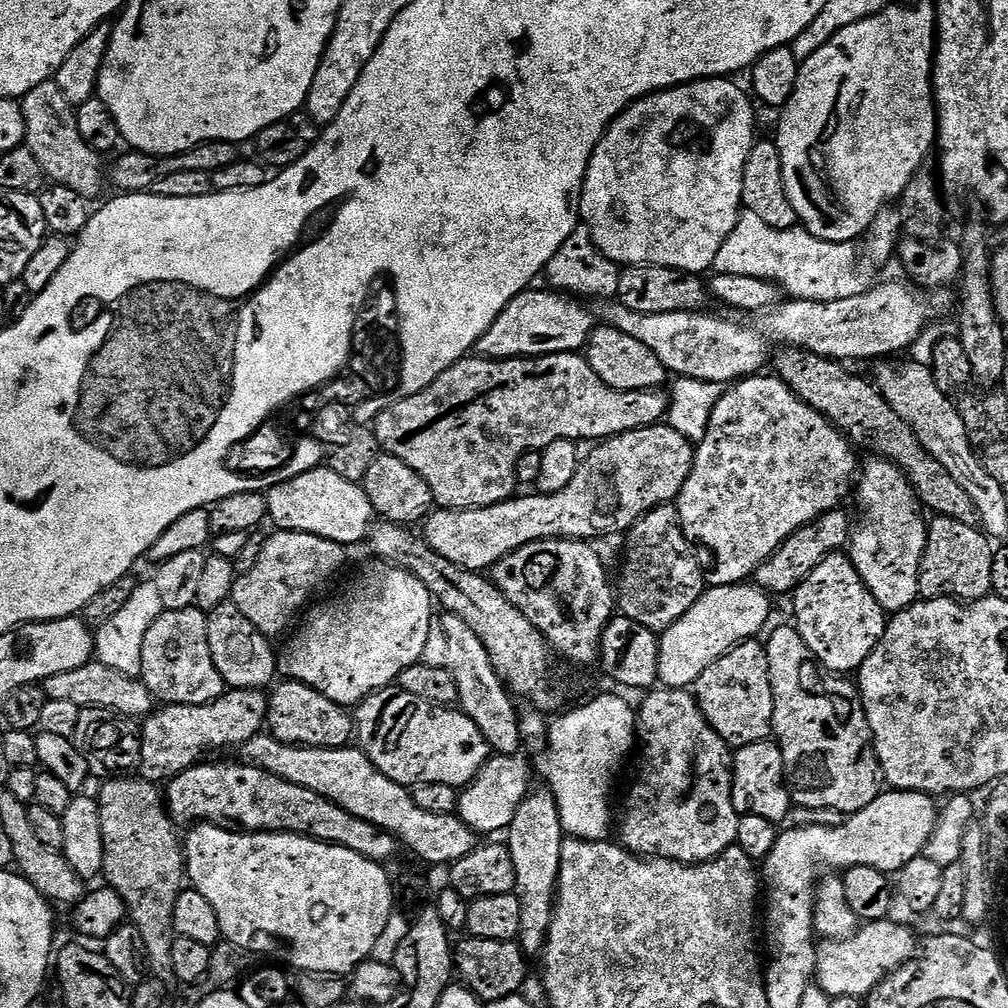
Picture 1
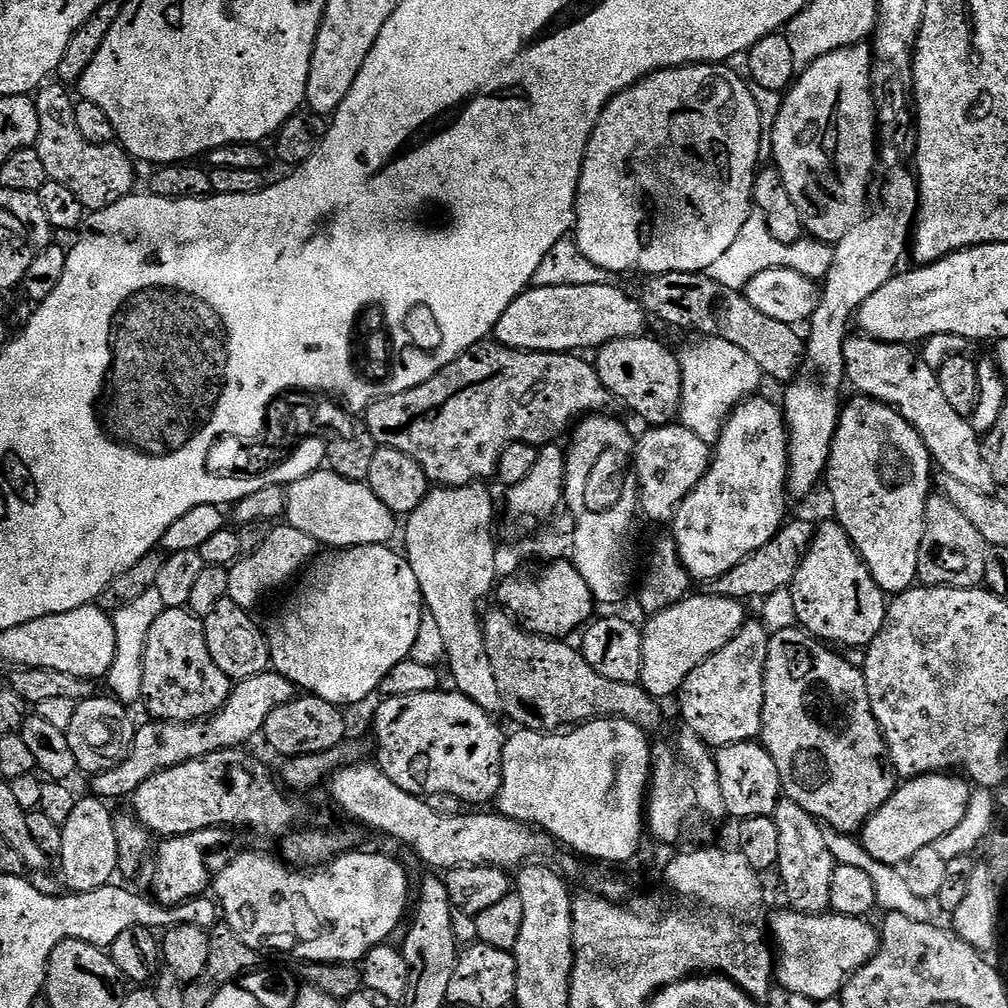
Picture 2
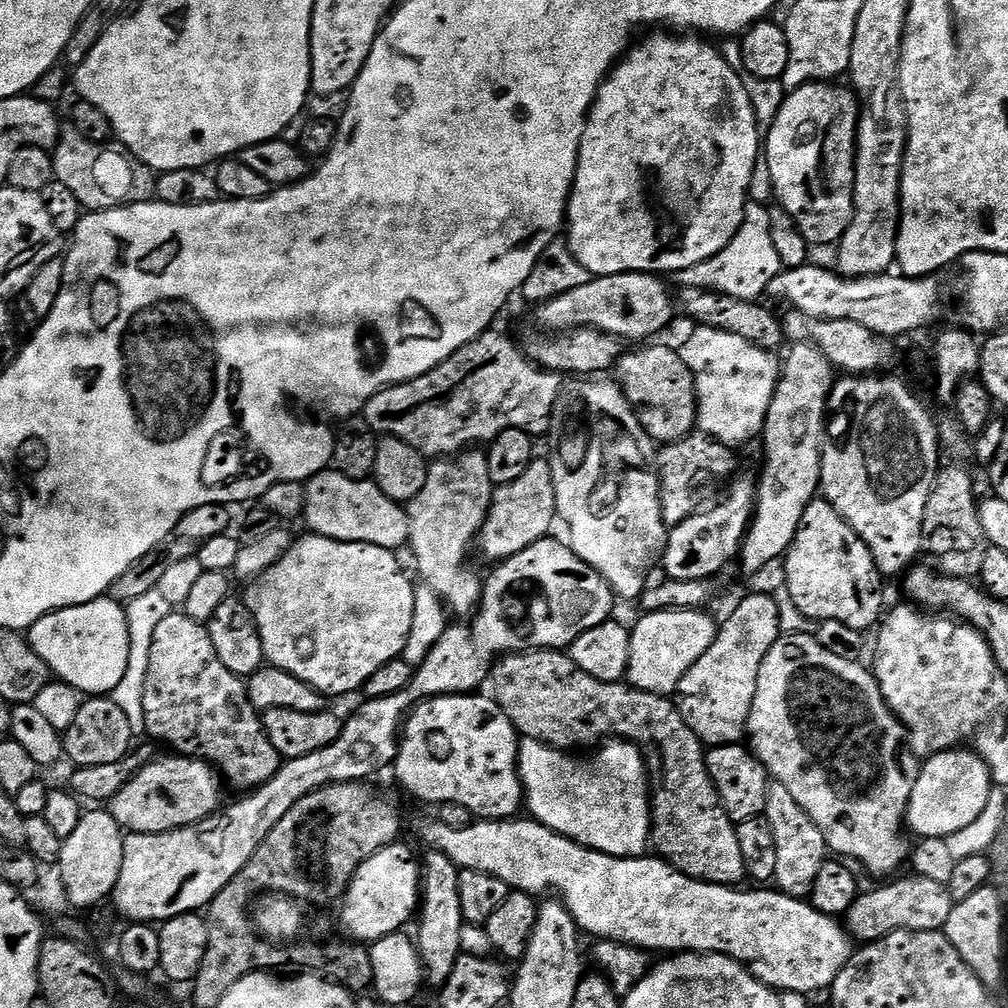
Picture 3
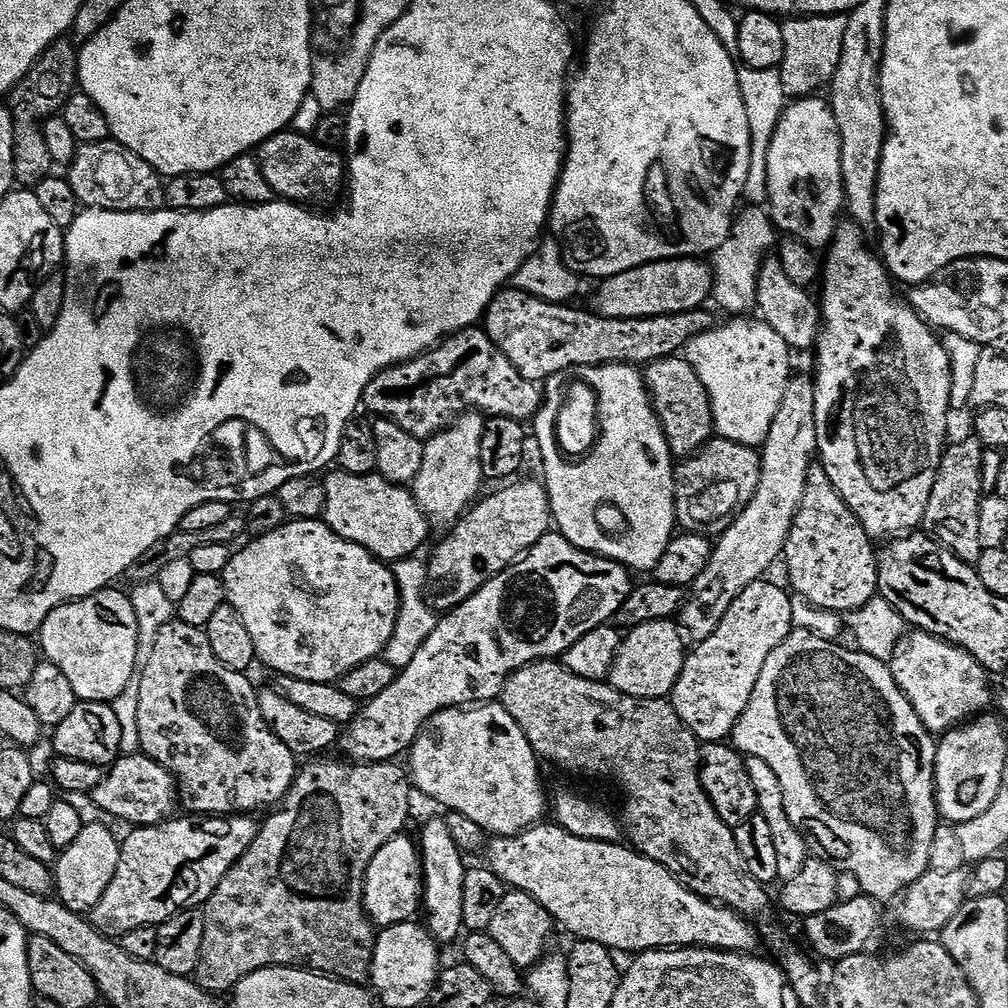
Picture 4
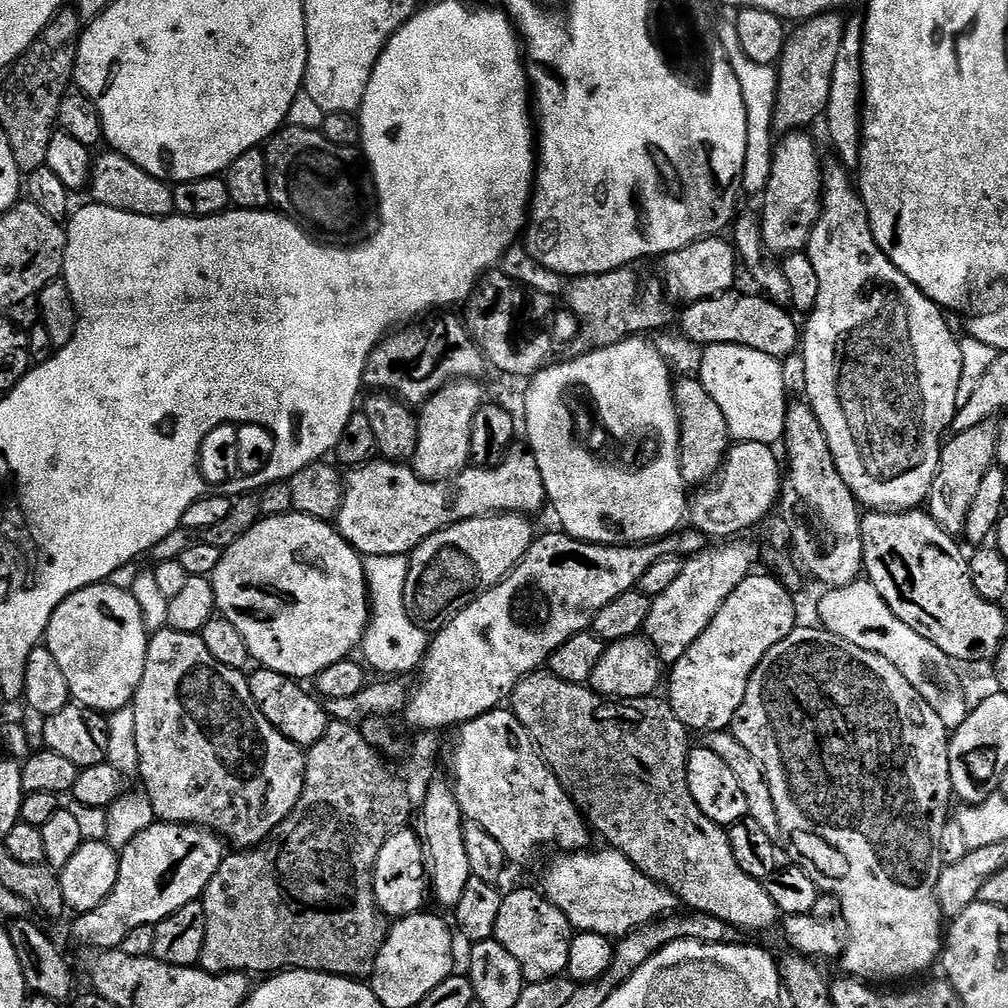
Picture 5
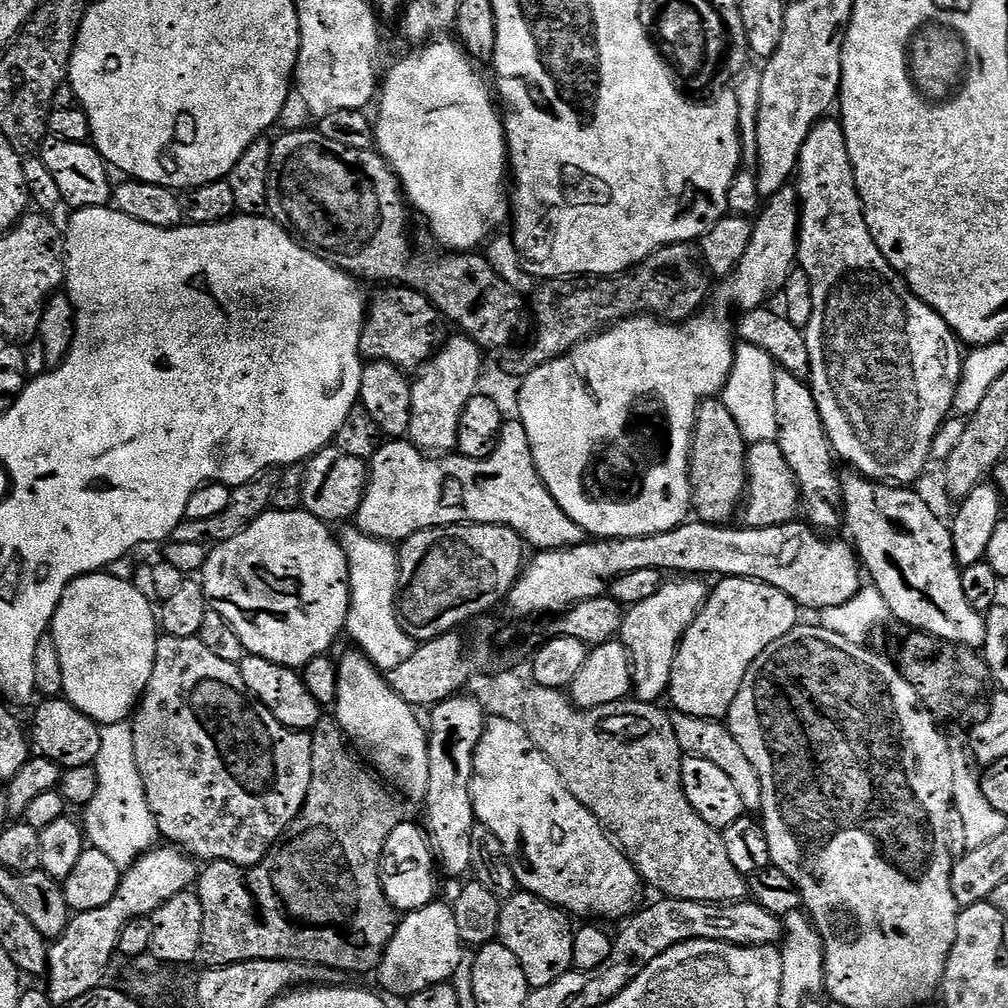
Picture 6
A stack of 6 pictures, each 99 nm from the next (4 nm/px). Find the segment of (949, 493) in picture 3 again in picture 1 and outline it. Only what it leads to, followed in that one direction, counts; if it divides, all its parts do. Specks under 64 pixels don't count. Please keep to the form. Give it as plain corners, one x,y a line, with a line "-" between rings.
936,516
933,521
928,524
928,541
920,563
920,596
961,602
984,599
992,592
994,548
988,545
989,537
979,527
963,524
949,516

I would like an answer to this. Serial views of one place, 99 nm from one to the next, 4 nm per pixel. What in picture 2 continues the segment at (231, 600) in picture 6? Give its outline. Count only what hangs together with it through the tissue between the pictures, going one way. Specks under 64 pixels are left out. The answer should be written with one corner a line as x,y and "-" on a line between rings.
363,544
357,548
328,550
325,551
326,554
321,560
319,558
313,559
310,567
299,577
298,583
295,585
295,587
297,586
296,596
290,597
285,602
280,617
273,622
272,629
270,627
267,629
266,635
271,667
278,674
290,678
290,682
294,682
297,689
337,706
360,704
371,692
375,693
380,687
382,678
386,678
386,674
390,674
390,670
394,670
394,666
398,666
398,662
411,657
414,642
418,639
418,626
422,626
422,618
426,614
422,590
418,586
418,578
414,578
414,570
410,570
408,557
401,554
397,549
396,552
388,544

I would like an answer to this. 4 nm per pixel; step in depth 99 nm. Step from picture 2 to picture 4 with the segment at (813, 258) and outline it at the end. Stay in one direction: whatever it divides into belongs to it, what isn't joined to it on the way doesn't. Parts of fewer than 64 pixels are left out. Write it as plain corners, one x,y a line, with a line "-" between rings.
744,206
733,219
728,235
715,245
716,253
710,259
712,270
711,299
724,312
740,316
752,312
756,307
756,283
760,273
760,263
773,251
778,240
771,215
760,206

